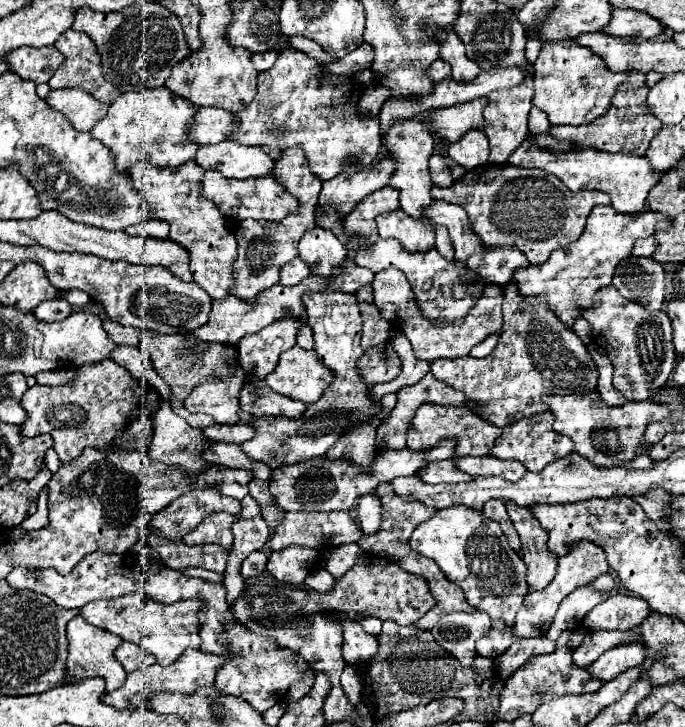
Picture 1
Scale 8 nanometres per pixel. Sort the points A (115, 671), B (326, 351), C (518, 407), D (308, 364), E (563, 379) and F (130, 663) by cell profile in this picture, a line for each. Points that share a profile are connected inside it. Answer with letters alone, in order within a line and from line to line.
A
B
C E
D
F

